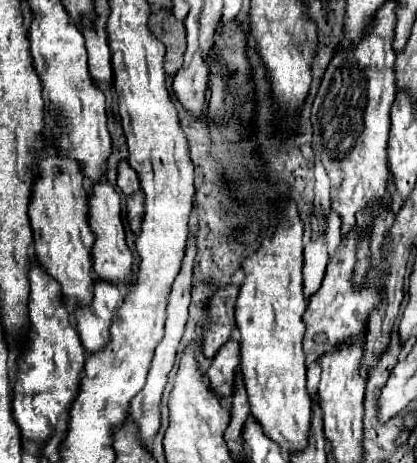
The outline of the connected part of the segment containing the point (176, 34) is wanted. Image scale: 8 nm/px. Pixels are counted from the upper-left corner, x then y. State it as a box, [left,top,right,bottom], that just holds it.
[148,10,186,76]

